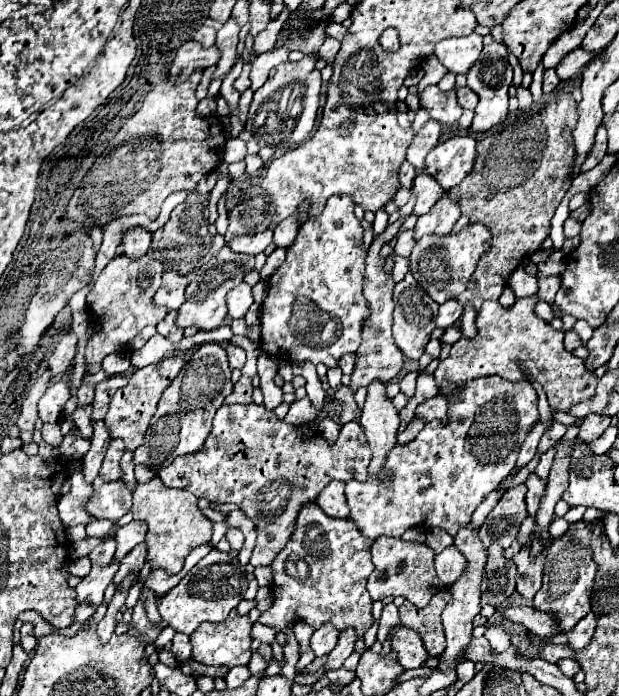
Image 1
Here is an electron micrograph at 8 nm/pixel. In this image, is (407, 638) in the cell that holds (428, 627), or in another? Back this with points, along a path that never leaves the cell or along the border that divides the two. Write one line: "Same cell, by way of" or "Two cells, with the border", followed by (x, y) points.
Two cells, with the border (401, 625), (412, 628), (412, 630), (420, 633), (420, 638), (424, 641), (429, 657)

